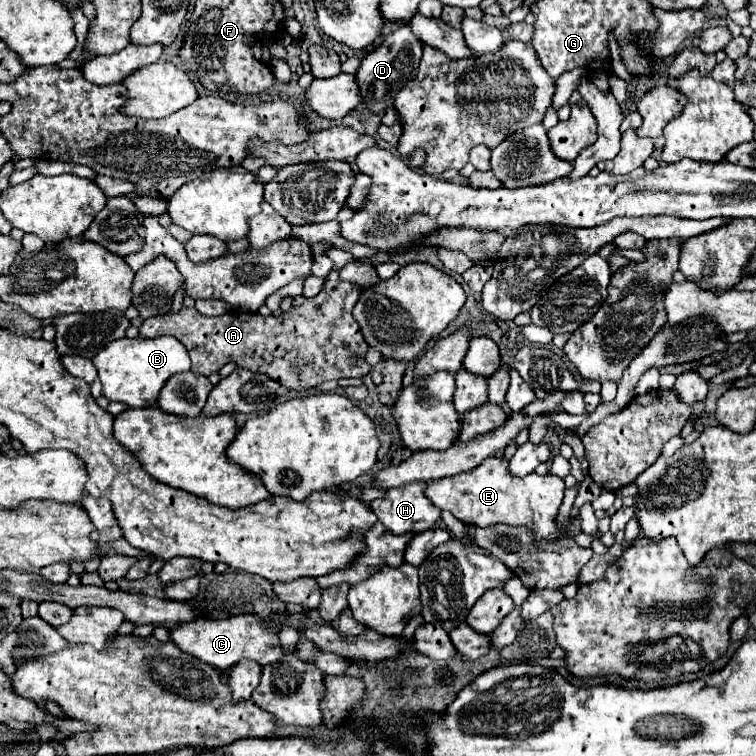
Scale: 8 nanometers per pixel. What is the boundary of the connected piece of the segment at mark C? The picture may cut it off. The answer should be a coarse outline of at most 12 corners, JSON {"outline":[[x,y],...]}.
{"outline":[[259,616],[199,618],[169,630],[183,652],[229,670],[285,654]]}

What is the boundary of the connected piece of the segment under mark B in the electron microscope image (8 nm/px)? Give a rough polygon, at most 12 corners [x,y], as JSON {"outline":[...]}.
{"outline":[[175,336],[119,338],[93,364],[103,396],[155,406],[191,368]]}

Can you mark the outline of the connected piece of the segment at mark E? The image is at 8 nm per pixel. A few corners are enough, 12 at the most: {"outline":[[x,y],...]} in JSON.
{"outline":[[509,460],[427,484],[465,524],[527,526],[557,540],[565,484],[513,476]]}

